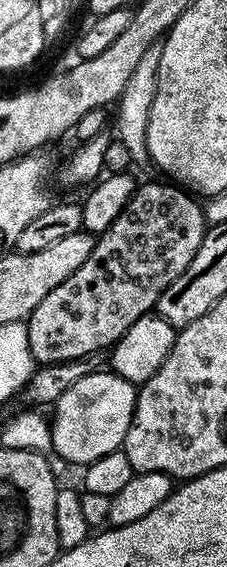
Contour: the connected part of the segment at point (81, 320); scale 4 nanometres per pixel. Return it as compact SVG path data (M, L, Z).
M171 181L162 182L140 182L134 197L127 202L125 209L121 209L121 213L117 213L117 221L113 221L111 228L96 238L93 253L85 257L73 277L65 277L65 281L61 281L57 289L52 289L41 300L41 305L27 316L27 349L36 364L67 363L70 359L84 359L106 352L127 332L129 325L143 315L152 314L161 293L165 293L165 289L169 289L169 285L173 285L173 281L189 269L189 261L197 257L197 249L201 249L203 235L209 226L205 207L182 186Z

